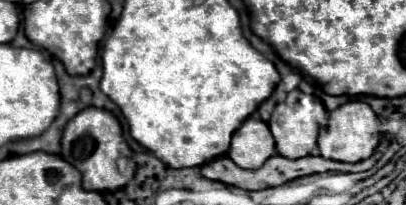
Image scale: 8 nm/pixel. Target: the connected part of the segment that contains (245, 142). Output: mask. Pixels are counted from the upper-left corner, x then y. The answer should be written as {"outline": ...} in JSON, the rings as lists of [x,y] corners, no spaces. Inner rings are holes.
{"outline":[[[257,116],[247,118],[241,128],[233,134],[229,158],[247,170],[261,168],[261,164],[275,154],[275,140],[267,122]]]}

